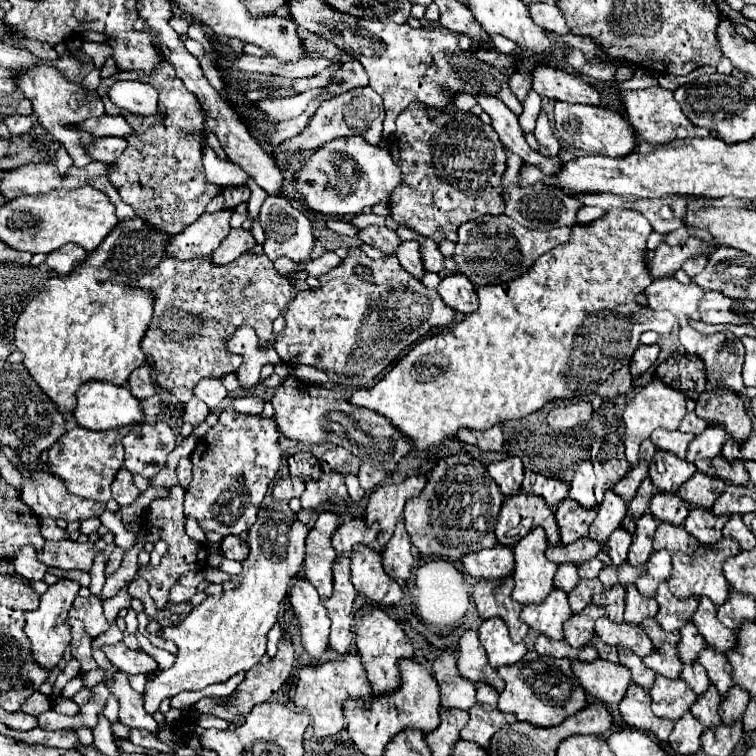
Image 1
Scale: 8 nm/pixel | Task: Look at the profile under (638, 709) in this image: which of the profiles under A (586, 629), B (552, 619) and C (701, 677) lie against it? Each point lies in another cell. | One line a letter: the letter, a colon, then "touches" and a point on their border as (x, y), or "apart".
A: apart
B: apart
C: apart

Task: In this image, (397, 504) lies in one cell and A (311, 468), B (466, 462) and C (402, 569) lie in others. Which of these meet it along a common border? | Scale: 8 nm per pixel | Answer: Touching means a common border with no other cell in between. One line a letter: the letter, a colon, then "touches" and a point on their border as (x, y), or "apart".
A: apart
B: touches (413, 497)
C: touches (391, 535)

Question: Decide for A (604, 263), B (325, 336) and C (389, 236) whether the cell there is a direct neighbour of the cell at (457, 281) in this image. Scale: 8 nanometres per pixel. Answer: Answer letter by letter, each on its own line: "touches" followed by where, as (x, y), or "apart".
A: touches (477, 303)
B: touches (445, 303)
C: apart

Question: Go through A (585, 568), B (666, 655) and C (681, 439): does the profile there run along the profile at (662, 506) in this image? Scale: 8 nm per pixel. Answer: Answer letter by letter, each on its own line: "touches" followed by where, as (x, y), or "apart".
A: apart
B: apart
C: apart

